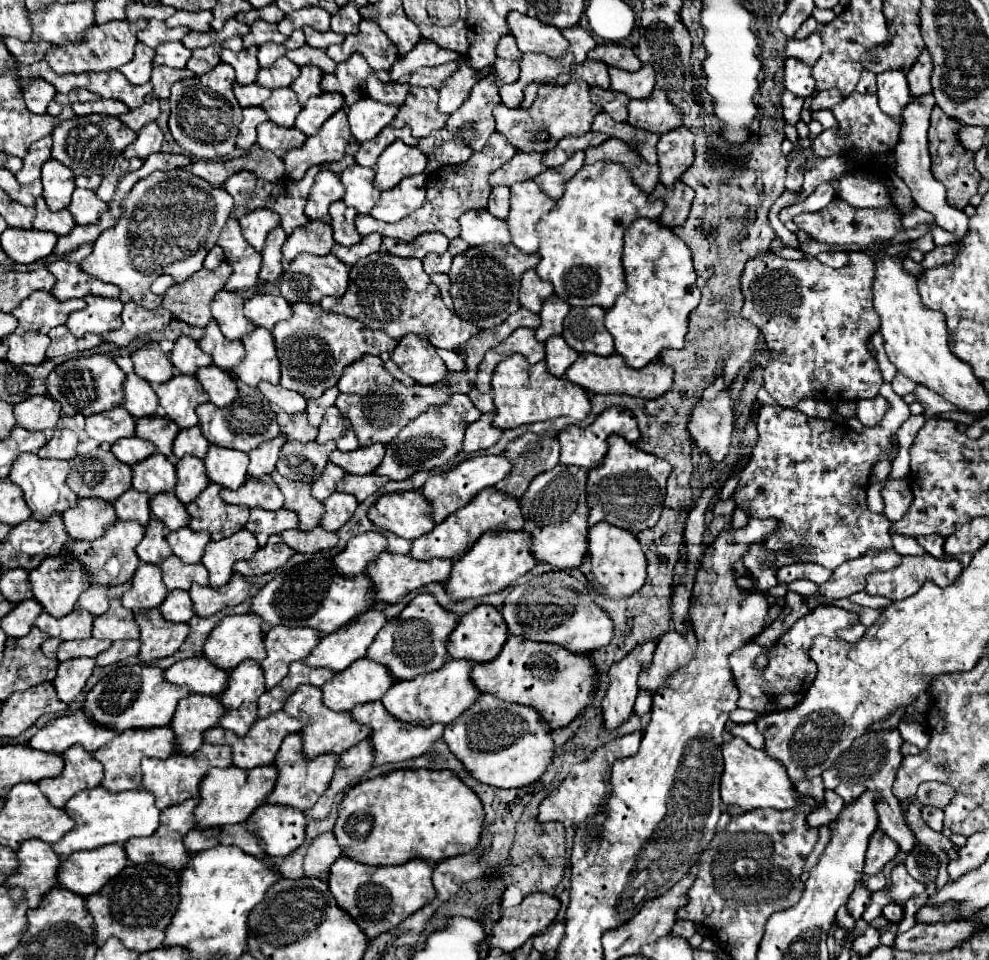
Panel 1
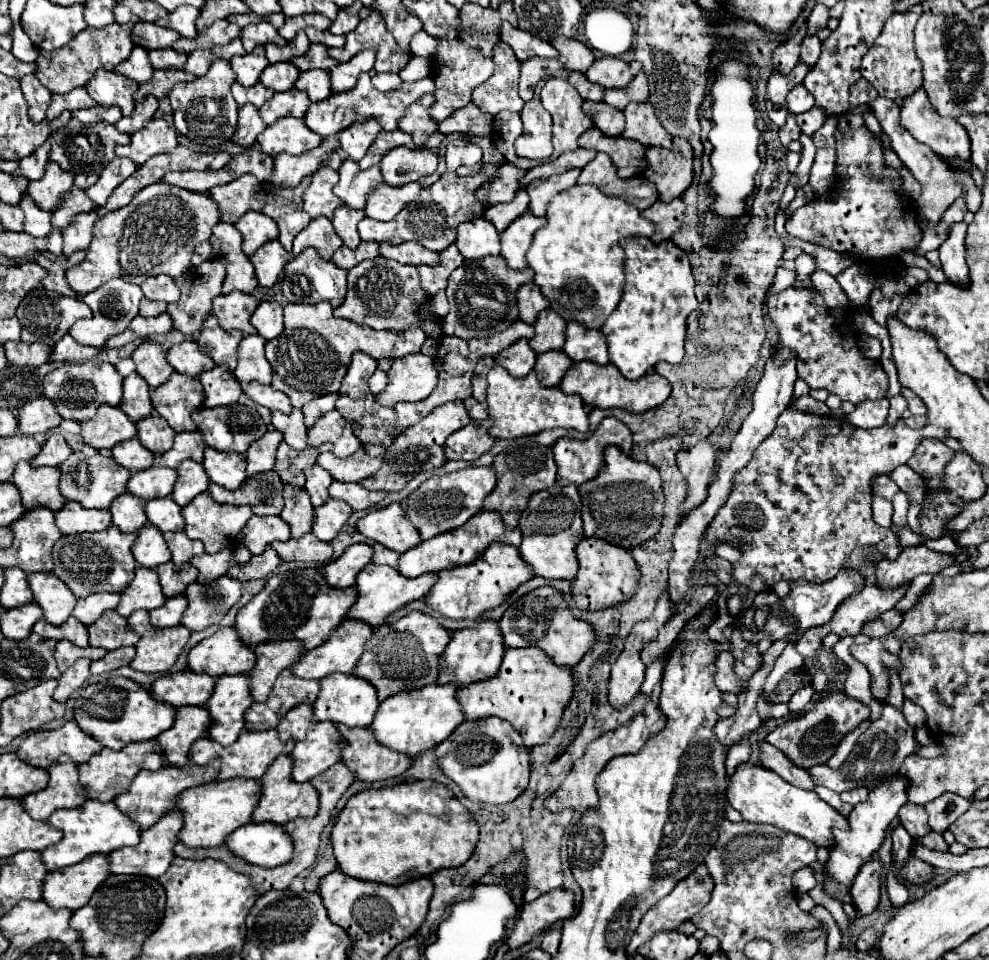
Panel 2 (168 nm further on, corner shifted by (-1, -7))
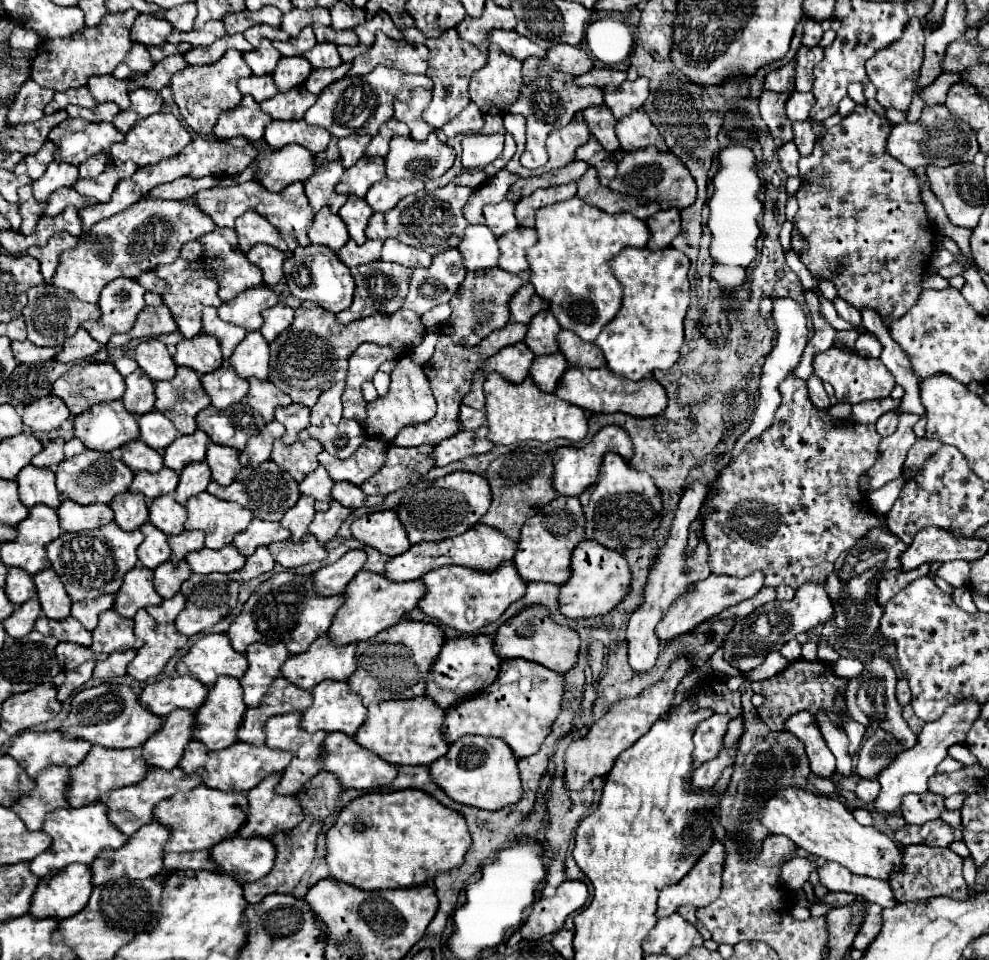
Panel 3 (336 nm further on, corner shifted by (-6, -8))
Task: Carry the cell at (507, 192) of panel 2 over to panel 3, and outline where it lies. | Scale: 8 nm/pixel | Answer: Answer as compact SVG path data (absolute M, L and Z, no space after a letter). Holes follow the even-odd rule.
M501 169L495 177L491 177L485 185L481 185L479 189L473 191L473 195L469 197L467 205L463 207L463 213L465 213L465 219L469 223L481 223L483 221L483 215L481 215L481 209L489 203L499 203L505 199L509 187L517 181L517 177L513 173L509 173L507 169Z

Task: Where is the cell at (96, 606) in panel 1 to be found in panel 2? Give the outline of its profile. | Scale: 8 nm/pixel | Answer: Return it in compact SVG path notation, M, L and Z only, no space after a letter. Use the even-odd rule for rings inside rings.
M102 592L102 594L92 594L88 598L80 598L76 608L74 608L74 616L90 626L92 622L96 622L96 618L100 618L102 612L106 610L114 610L120 602L120 594L108 594L108 592Z

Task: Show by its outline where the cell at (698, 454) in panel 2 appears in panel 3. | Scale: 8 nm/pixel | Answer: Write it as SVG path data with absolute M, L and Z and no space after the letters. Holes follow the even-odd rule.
M691 481L691 485L685 489L685 493L683 493L683 497L679 501L679 509L677 509L675 519L671 523L669 539L667 539L665 547L661 547L661 551L659 551L659 555L657 555L657 559L655 559L655 563L653 563L653 567L649 571L649 579L647 579L647 585L645 585L645 599L633 611L633 615L629 619L629 625L627 625L629 665L639 673L649 671L655 665L655 659L657 659L657 653L659 653L659 647L661 647L661 641L655 635L655 627L665 617L665 613L671 607L671 603L679 595L683 595L689 589L691 583L707 579L711 575L711 569L707 565L709 549L707 549L705 539L703 539L703 527L701 525L697 529L699 545L693 551L687 549L687 537L689 537L689 531L691 531L691 523L701 519L701 507L703 507L705 497L707 497L705 485L701 485L699 481Z

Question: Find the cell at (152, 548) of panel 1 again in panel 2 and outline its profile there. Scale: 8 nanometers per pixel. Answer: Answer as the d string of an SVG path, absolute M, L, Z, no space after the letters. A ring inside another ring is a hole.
M148 524L142 530L138 530L138 538L132 546L132 554L140 566L156 568L170 560L170 550L164 542L164 536L156 526Z

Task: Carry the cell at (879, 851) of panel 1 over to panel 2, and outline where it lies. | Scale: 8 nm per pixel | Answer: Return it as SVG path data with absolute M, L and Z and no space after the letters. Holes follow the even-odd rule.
M874 856L870 862L866 862L860 868L860 872L850 888L858 916L864 916L864 914L870 914L876 910L878 900L880 900L880 884L882 884L880 874L882 874L882 870L884 870L884 864L880 862L878 856Z

